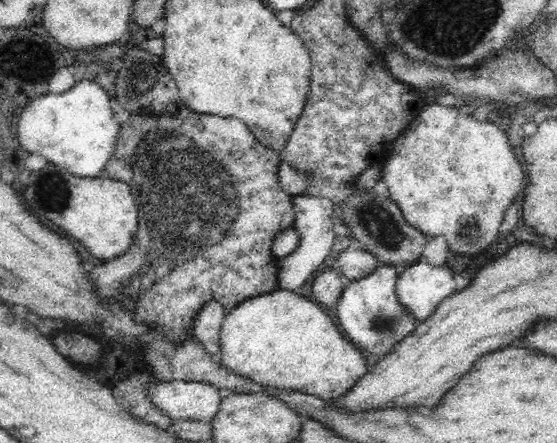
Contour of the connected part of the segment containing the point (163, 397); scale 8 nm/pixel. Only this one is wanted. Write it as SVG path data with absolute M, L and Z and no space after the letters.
M149 381L146 385L152 406L173 420L199 420L211 423L225 394L202 381Z

